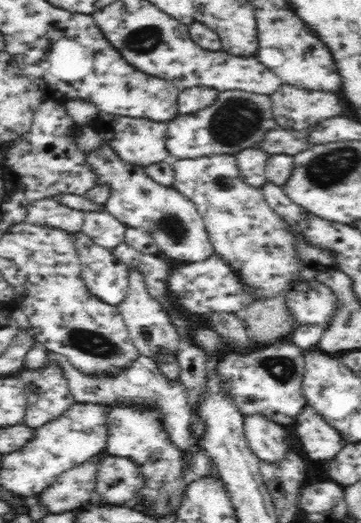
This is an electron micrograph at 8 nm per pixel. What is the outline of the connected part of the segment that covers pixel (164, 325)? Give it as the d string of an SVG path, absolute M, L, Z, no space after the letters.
M132 269L130 271L130 291L128 291L126 299L117 306L124 318L130 339L134 342L139 354L145 355L145 357L153 359L155 362L158 361L156 360L156 354L160 353L160 351L170 351L178 355L180 347L176 328L172 325L165 309L161 307L161 303L158 303L146 291L144 274L140 270Z

